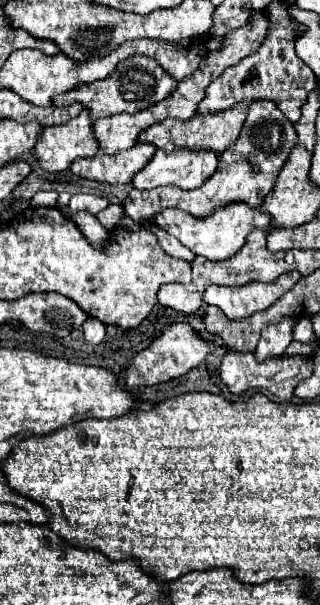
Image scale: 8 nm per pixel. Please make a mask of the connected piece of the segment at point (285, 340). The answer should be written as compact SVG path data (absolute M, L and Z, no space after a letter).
M287 318L279 324L267 326L261 332L261 340L255 348L255 356L257 360L265 360L269 356L281 356L285 352L285 348L291 344L291 328L293 328L293 318Z

